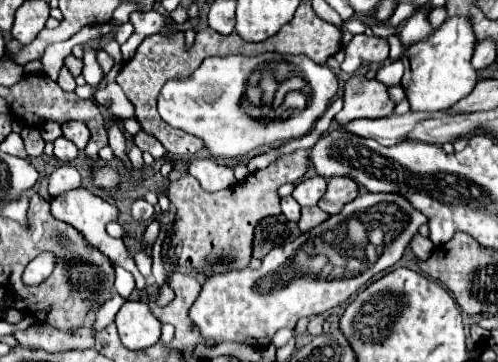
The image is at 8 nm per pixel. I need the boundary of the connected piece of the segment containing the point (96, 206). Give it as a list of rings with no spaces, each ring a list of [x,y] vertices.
[[[77,187],[75,191],[65,191],[63,195],[59,195],[59,199],[49,199],[49,203],[51,203],[51,213],[53,213],[59,221],[65,221],[65,223],[73,225],[75,229],[79,229],[79,231],[85,235],[85,239],[87,239],[93,247],[97,247],[101,253],[105,253],[115,265],[121,265],[121,267],[125,267],[127,271],[131,271],[133,277],[135,277],[135,283],[137,283],[137,291],[143,293],[143,289],[145,289],[145,285],[147,285],[147,283],[145,283],[145,277],[139,273],[139,269],[137,269],[133,257],[129,255],[127,247],[123,245],[123,241],[117,241],[117,239],[109,237],[107,231],[105,231],[105,225],[107,225],[107,223],[119,221],[119,215],[121,215],[121,213],[119,213],[119,209],[117,209],[115,205],[111,205],[109,201],[105,201],[103,197],[91,193],[91,191],[85,189],[85,187]]]

